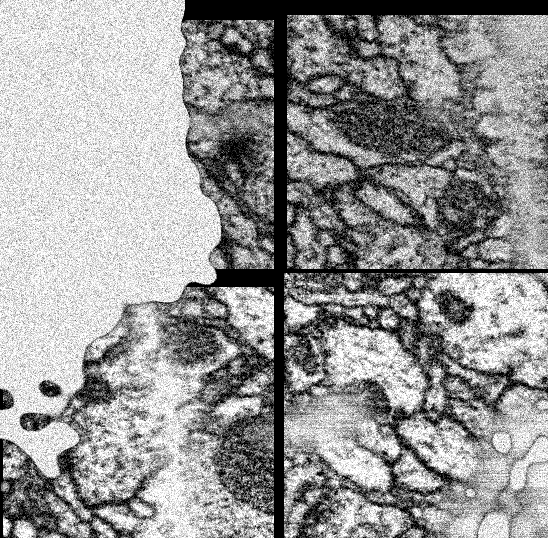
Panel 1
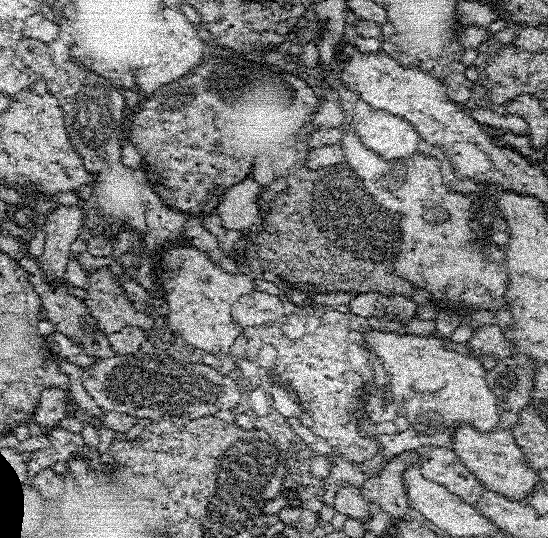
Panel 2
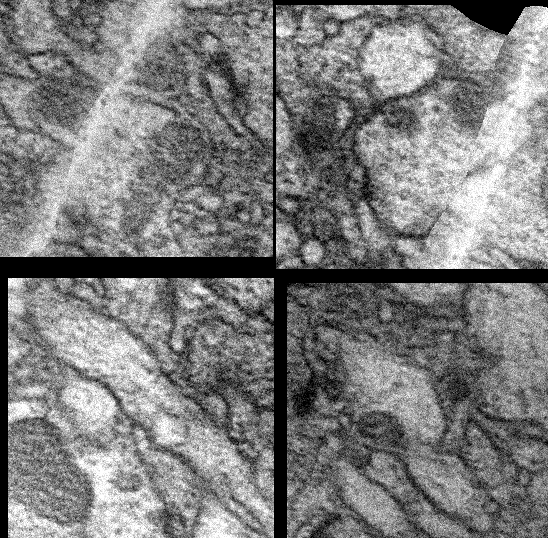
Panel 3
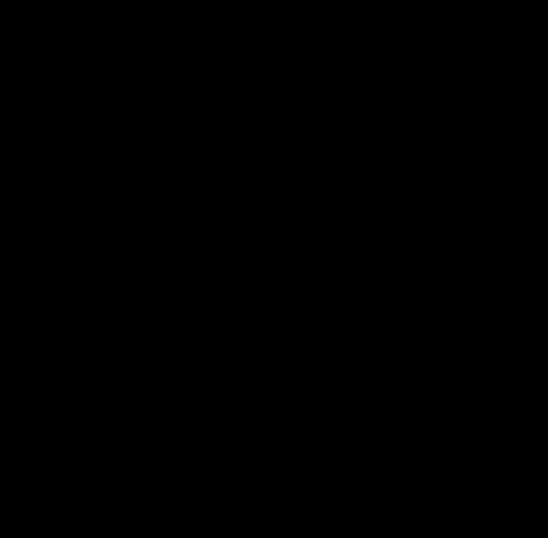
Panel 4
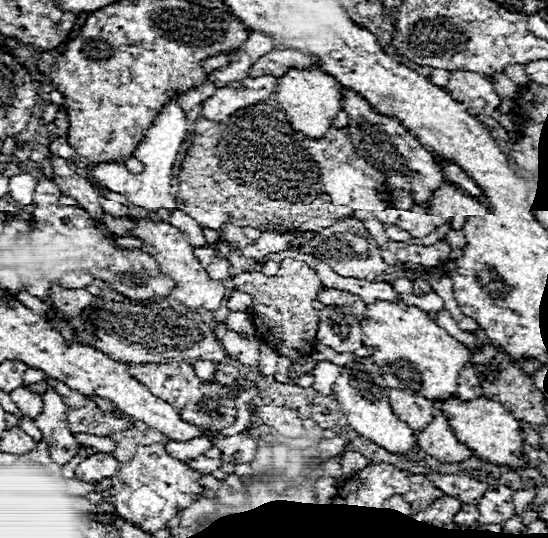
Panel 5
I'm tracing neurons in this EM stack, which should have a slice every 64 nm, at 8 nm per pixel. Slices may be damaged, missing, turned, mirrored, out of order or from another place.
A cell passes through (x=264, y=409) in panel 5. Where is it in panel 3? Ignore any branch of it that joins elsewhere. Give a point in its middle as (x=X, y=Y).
(x=267, y=194)

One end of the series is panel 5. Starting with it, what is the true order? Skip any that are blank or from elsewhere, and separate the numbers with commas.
5, 1, 3, 2

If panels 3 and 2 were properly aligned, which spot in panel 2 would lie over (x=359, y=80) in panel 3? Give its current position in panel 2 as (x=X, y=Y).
(x=128, y=69)

